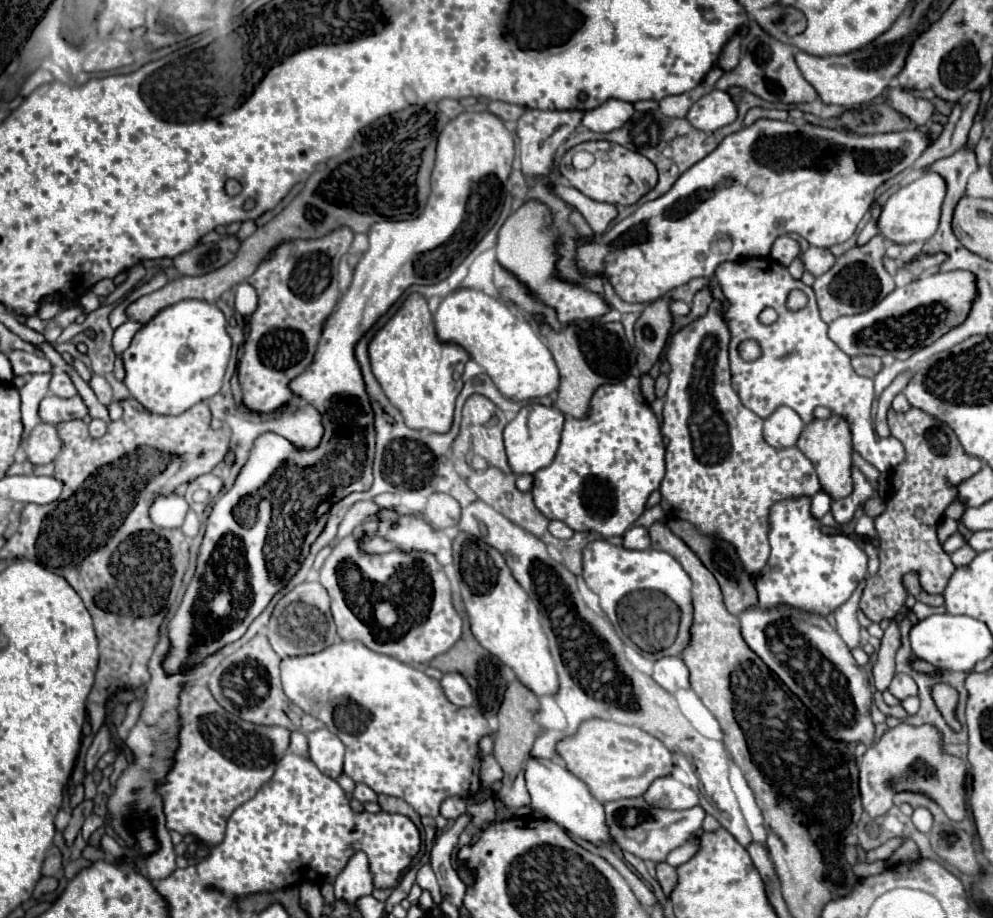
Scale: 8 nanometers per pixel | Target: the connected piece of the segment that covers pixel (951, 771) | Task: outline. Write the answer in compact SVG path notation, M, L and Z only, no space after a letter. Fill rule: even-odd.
M898 724L888 728L880 740L868 746L866 754L860 758L860 790L862 806L870 816L882 816L892 808L892 798L896 792L918 792L934 800L944 814L960 822L966 816L966 766L960 758L950 756L942 748L942 732L936 726L922 724Z

